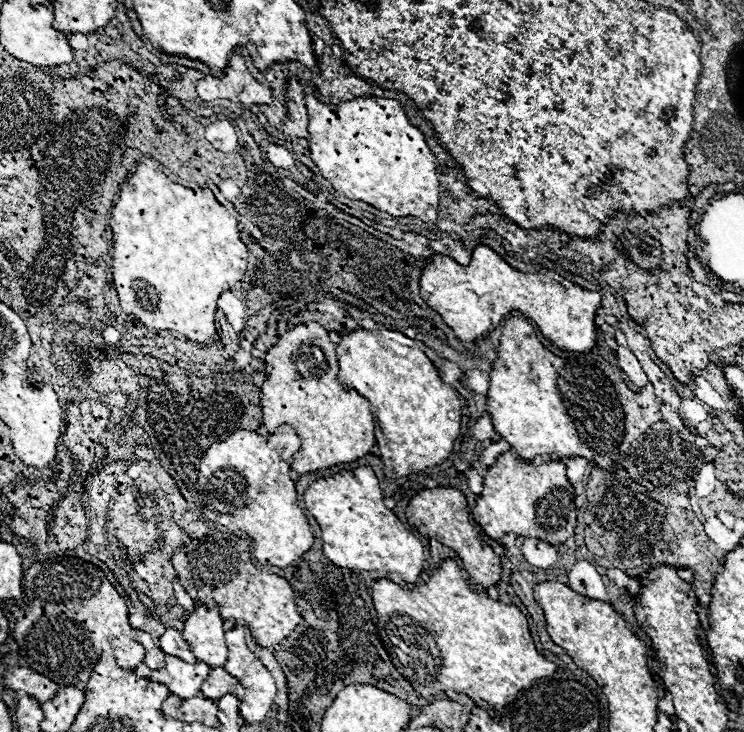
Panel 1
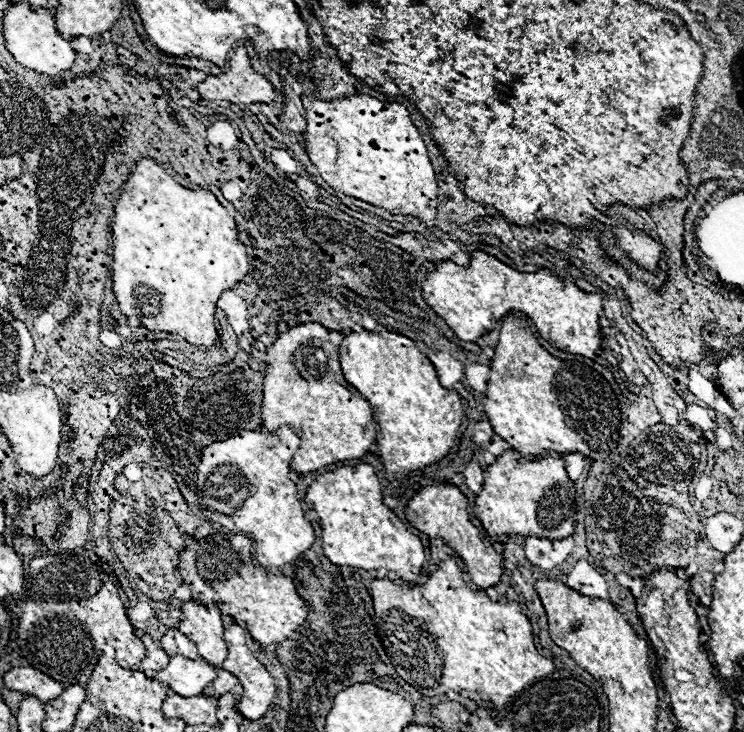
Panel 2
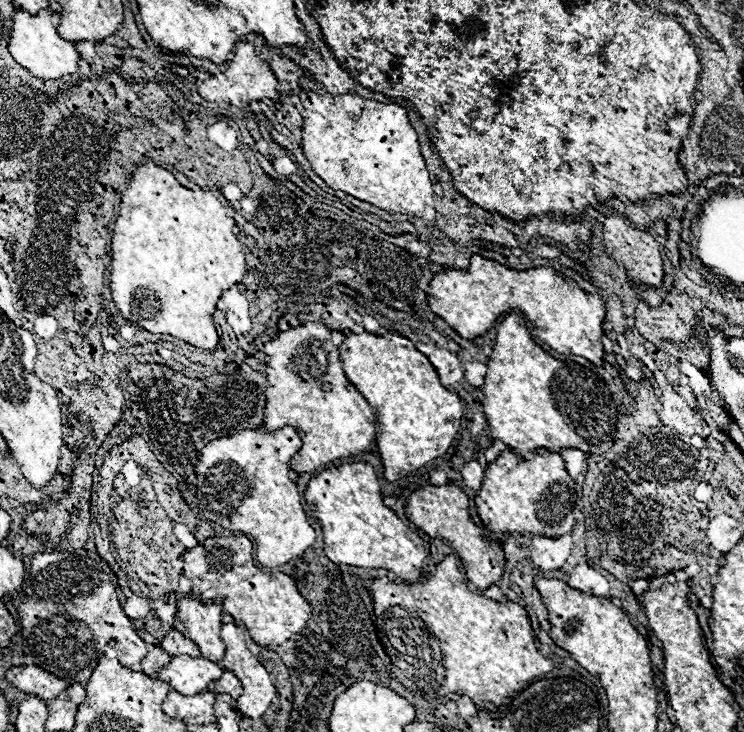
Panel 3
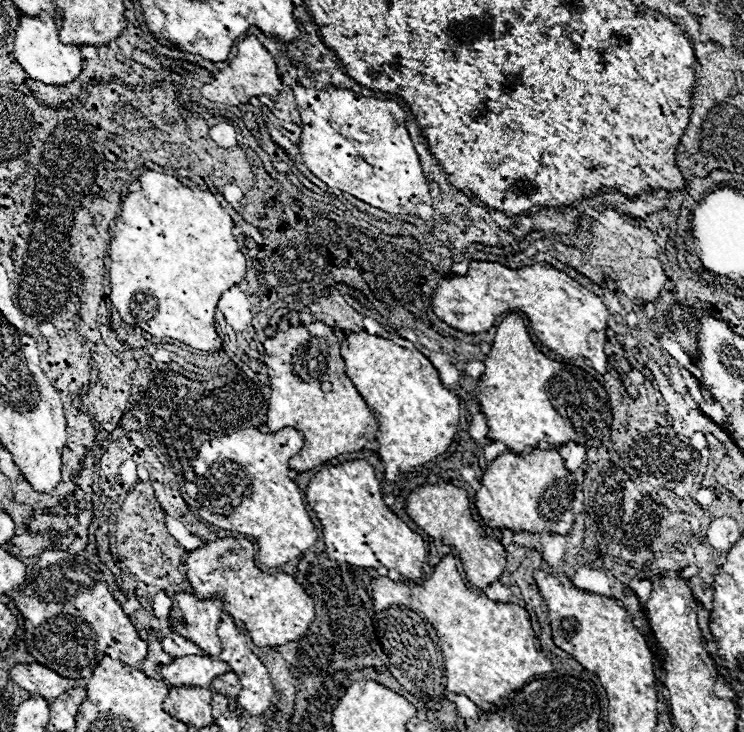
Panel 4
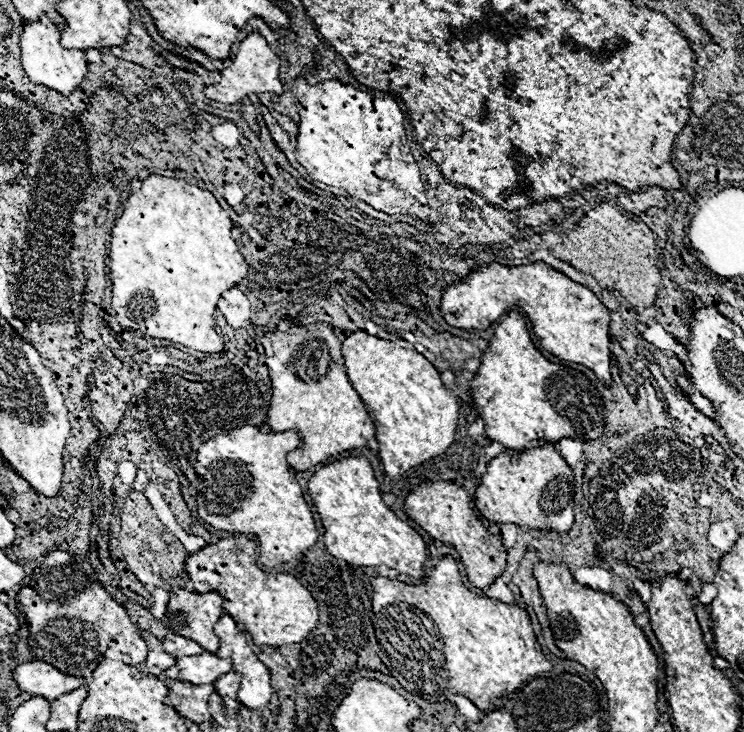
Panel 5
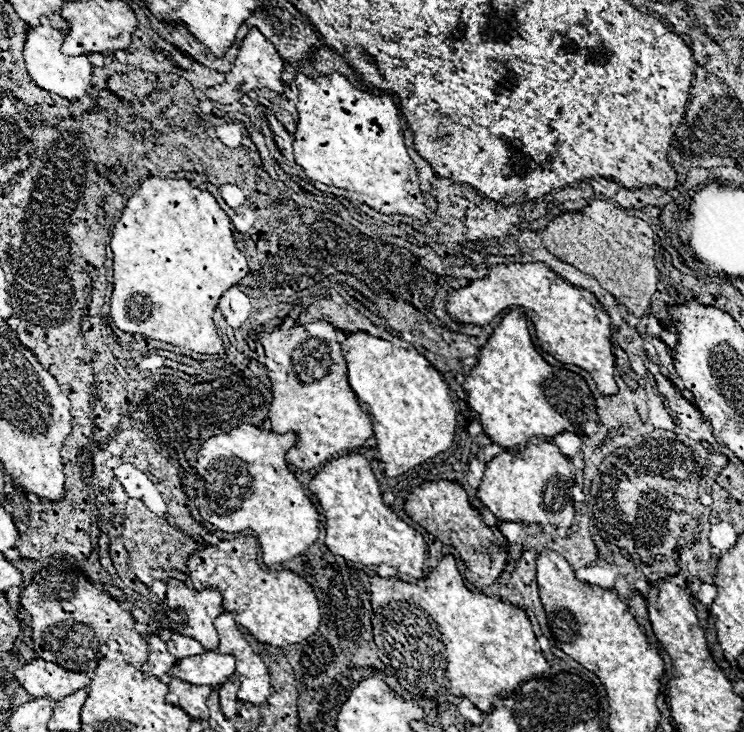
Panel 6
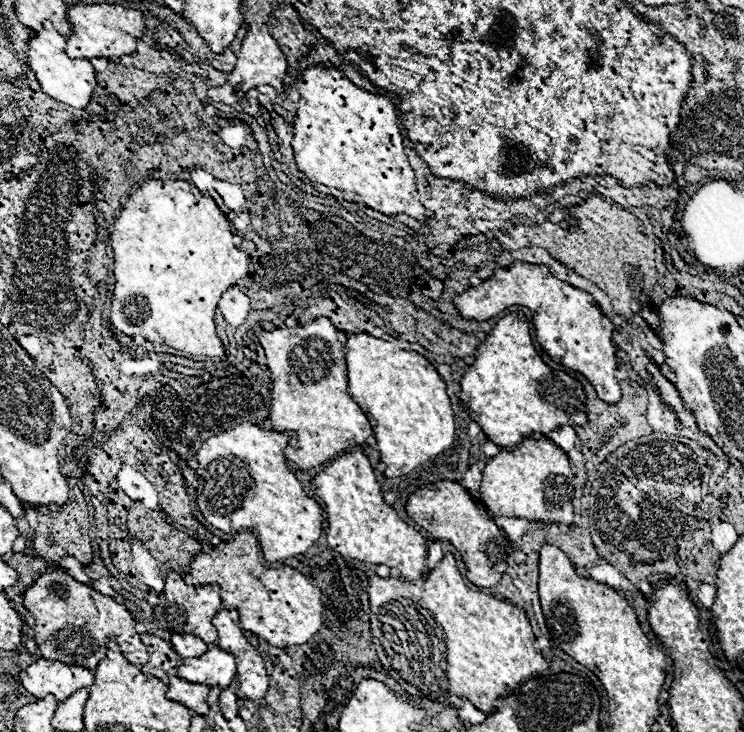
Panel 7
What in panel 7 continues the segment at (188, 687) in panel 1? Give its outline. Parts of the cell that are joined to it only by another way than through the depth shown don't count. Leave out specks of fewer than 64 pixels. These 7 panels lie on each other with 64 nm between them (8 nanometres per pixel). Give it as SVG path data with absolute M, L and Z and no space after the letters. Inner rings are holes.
M212 646L204 656L186 658L182 666L172 670L172 674L192 682L192 684L208 684L208 686L230 686L236 676L234 656L220 646Z

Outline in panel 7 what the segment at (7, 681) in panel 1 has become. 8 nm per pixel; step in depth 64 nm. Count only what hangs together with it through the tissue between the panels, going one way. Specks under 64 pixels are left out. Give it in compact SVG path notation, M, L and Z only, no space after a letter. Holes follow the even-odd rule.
M40 658L20 672L20 682L36 698L52 694L58 702L62 702L72 692L92 686L94 674L84 666L68 666L58 660Z

